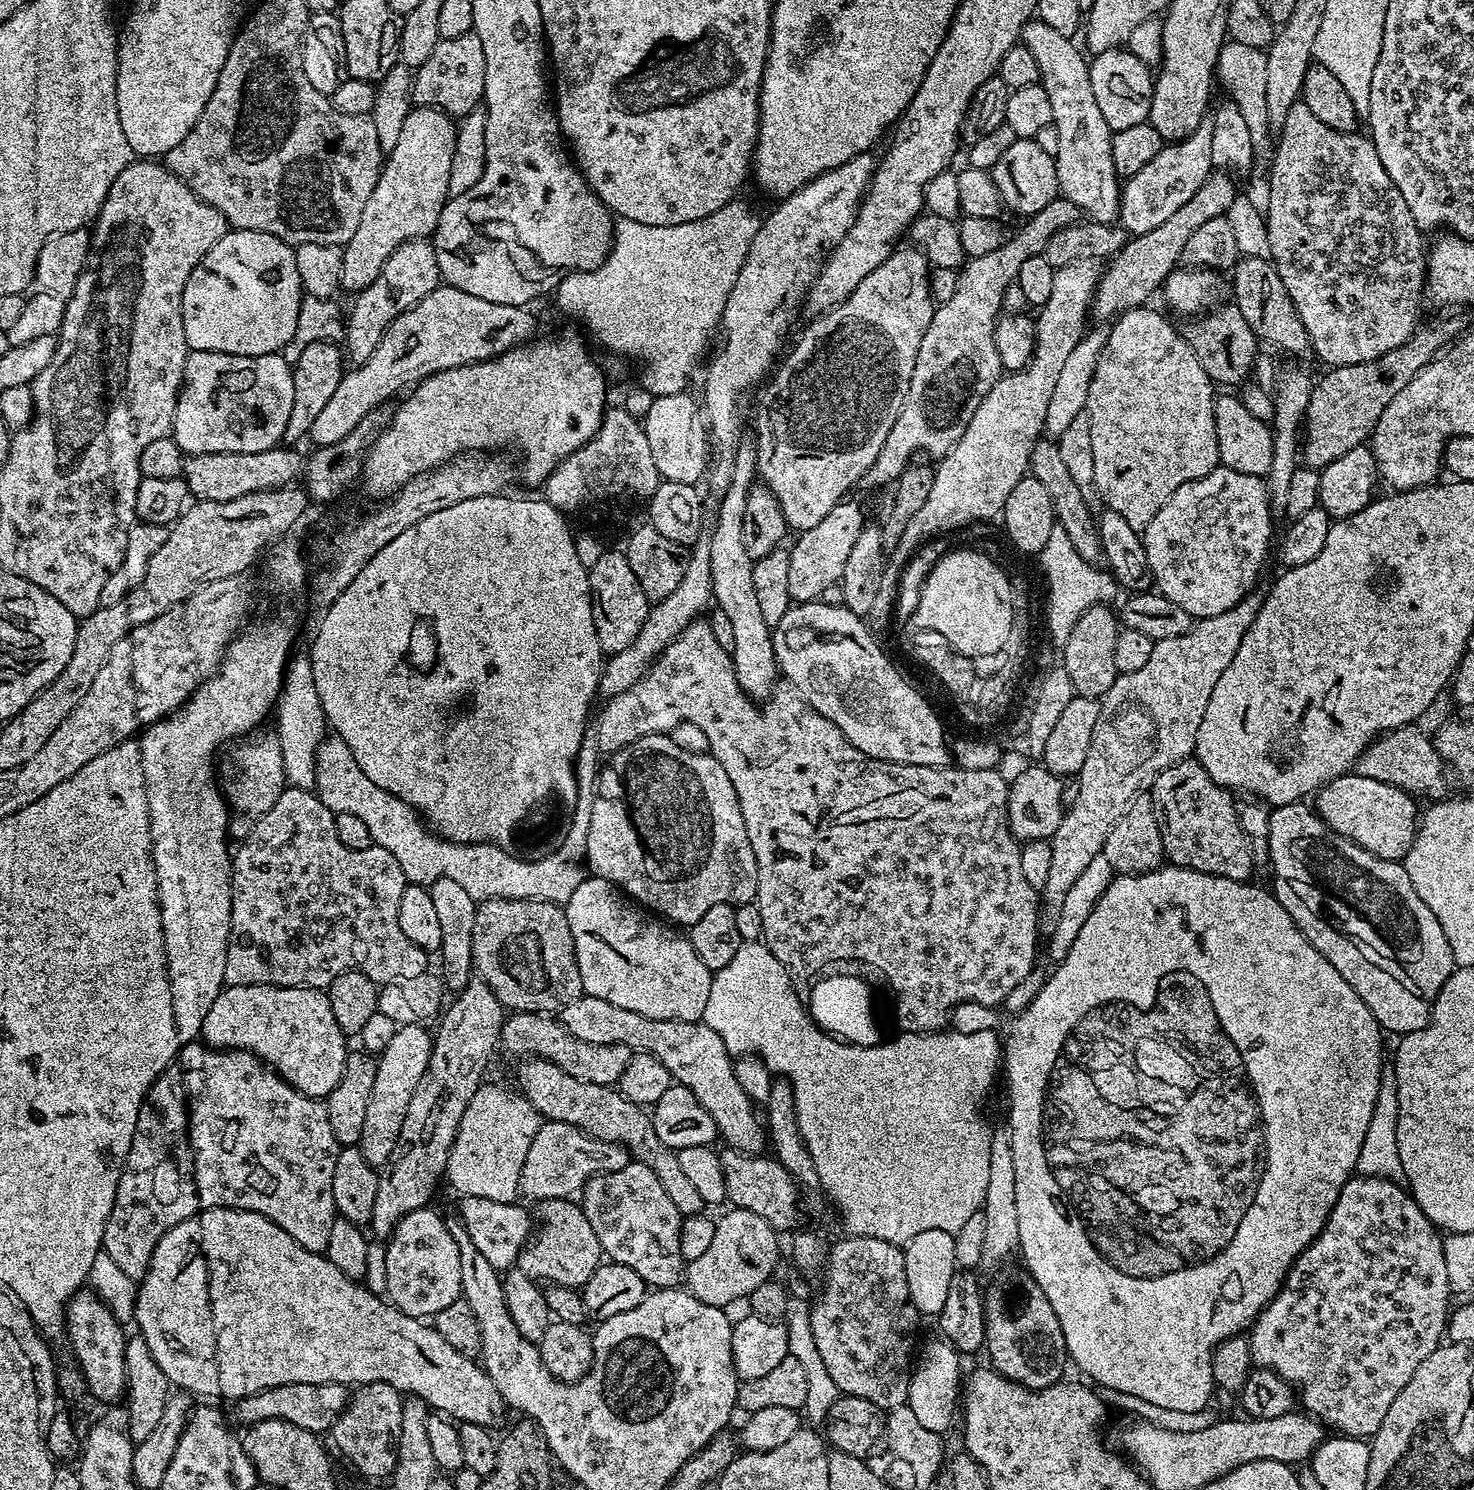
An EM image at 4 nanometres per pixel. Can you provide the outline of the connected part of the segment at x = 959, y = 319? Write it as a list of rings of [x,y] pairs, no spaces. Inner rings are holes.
[[[1063,198],[1054,199],[1050,202],[1050,206],[1038,210],[1038,214],[1027,217],[1021,223],[1024,225],[1013,236],[1011,233],[998,250],[993,250],[982,257],[971,258],[963,265],[956,281],[954,298],[950,298],[950,302],[939,305],[934,318],[930,318],[930,326],[926,330],[926,335],[922,337],[922,346],[914,362],[914,374],[910,378],[910,390],[906,394],[904,408],[898,414],[898,422],[894,422],[894,430],[890,430],[890,438],[886,438],[886,446],[882,446],[882,454],[864,475],[863,487],[880,488],[883,484],[895,485],[908,466],[919,457],[916,456],[919,452],[939,458],[954,450],[962,434],[966,434],[966,426],[970,426],[970,418],[974,418],[978,406],[982,406],[982,398],[990,394],[990,390],[1002,375],[994,334],[996,322],[1000,319],[1004,308],[1006,290],[1010,285],[1015,284],[1018,270],[1029,258],[1043,256],[1048,240],[1054,238],[1058,230],[1077,223],[1081,216],[1081,210],[1078,206],[1074,206],[1074,202]]]

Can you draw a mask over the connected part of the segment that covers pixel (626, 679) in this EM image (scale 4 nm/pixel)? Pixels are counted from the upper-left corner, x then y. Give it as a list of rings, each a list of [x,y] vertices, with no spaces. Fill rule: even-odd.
[[[701,538],[691,549],[686,574],[682,574],[682,582],[678,585],[678,590],[674,590],[674,594],[670,594],[670,598],[662,598],[662,602],[649,607],[646,622],[642,626],[642,630],[638,630],[638,638],[634,638],[634,642],[630,642],[630,646],[626,646],[626,650],[613,652],[607,657],[600,674],[599,695],[609,698],[630,690],[630,686],[634,686],[647,674],[656,657],[661,656],[666,650],[666,646],[670,646],[670,642],[677,640],[684,633],[686,626],[701,619],[709,611],[712,603],[710,546],[707,539]]]

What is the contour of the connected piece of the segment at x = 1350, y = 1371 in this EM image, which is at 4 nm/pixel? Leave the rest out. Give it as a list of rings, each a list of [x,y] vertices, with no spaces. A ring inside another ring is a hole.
[[[1356,1174],[1340,1191],[1338,1202],[1332,1208],[1324,1229],[1292,1264],[1276,1296],[1263,1308],[1247,1333],[1252,1363],[1257,1369],[1277,1372],[1287,1384],[1292,1385],[1298,1393],[1299,1403],[1300,1400],[1304,1403],[1303,1411],[1319,1420],[1321,1425],[1329,1429],[1330,1427],[1337,1428],[1335,1431],[1345,1437],[1371,1438],[1382,1426],[1394,1398],[1398,1398],[1398,1394],[1406,1390],[1410,1378],[1414,1378],[1414,1370],[1418,1370],[1418,1366],[1422,1366],[1422,1362],[1426,1362],[1426,1358],[1430,1358],[1430,1354],[1434,1354],[1434,1350],[1441,1347],[1450,1315],[1448,1299],[1450,1299],[1450,1293],[1446,1282],[1444,1236],[1438,1231],[1436,1225],[1430,1222],[1430,1218],[1426,1218],[1426,1214],[1420,1209],[1407,1187],[1401,1186],[1395,1180],[1383,1180],[1381,1176]]]

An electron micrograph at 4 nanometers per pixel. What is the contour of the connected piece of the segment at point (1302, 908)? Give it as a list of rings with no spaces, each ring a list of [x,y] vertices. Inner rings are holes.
[[[1304,802],[1282,804],[1273,807],[1268,813],[1270,822],[1268,858],[1273,878],[1270,888],[1276,901],[1283,906],[1286,914],[1290,914],[1290,918],[1298,926],[1298,930],[1302,930],[1304,937],[1312,943],[1314,950],[1321,952],[1326,958],[1326,962],[1330,962],[1330,966],[1334,966],[1334,970],[1338,970],[1338,974],[1342,974],[1342,978],[1346,978],[1346,982],[1350,982],[1350,986],[1354,986],[1358,998],[1362,998],[1362,1002],[1366,1002],[1366,1006],[1372,1011],[1374,1018],[1380,1023],[1381,1029],[1385,1033],[1407,1034],[1422,1030],[1432,1018],[1432,1003],[1436,1001],[1436,996],[1442,990],[1446,978],[1450,978],[1453,968],[1457,967],[1456,959],[1452,956],[1450,942],[1446,938],[1442,926],[1438,926],[1438,918],[1430,910],[1430,906],[1426,906],[1426,902],[1422,902],[1422,898],[1418,898],[1418,890],[1414,890],[1414,882],[1410,882],[1410,874],[1406,874],[1403,863],[1395,860],[1383,860],[1362,850],[1357,844],[1347,840],[1345,836],[1340,836],[1334,830],[1330,830],[1330,826],[1326,826],[1324,819],[1309,805],[1308,809],[1306,805],[1307,803]]]

